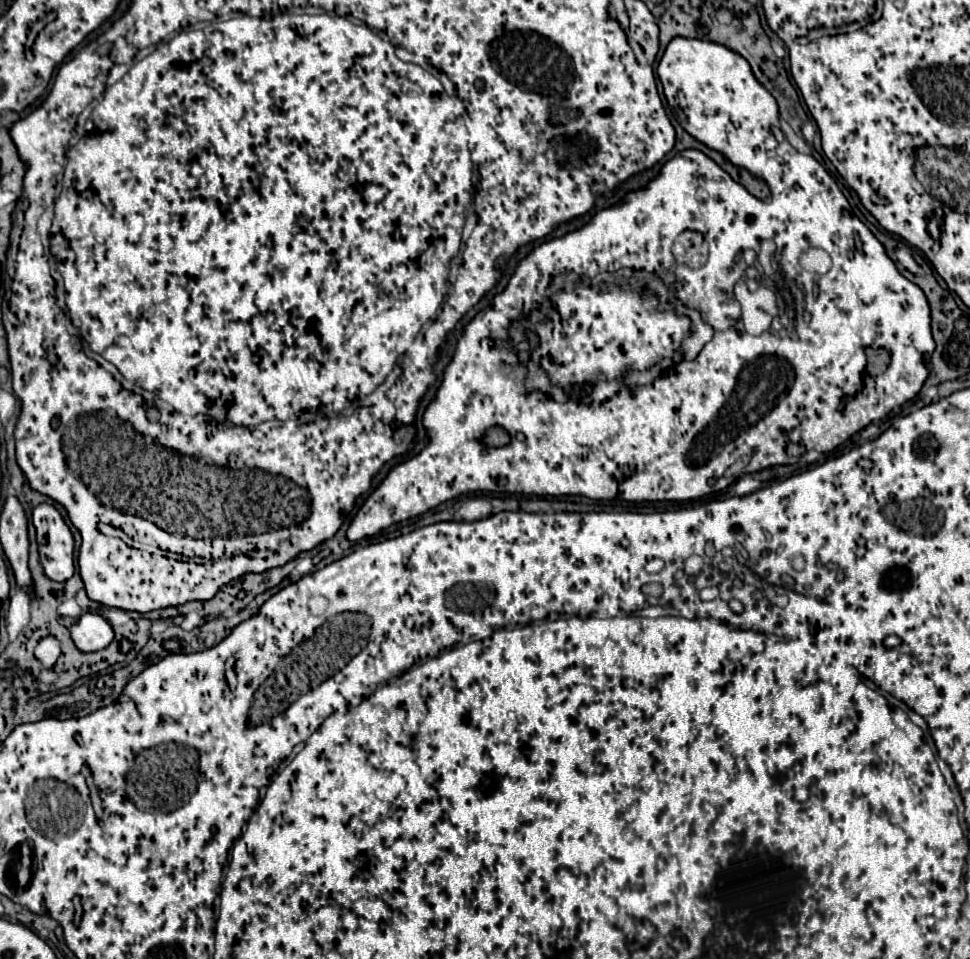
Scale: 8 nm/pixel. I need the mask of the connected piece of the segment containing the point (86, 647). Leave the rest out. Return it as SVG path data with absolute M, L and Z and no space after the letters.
M85 612L81 618L71 626L71 638L81 652L97 652L111 644L113 628L101 614Z

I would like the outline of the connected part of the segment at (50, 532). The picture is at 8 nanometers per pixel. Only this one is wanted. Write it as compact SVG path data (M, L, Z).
M39 504L33 510L33 524L37 528L39 554L45 574L55 582L69 580L75 572L75 538L61 512L53 504Z

